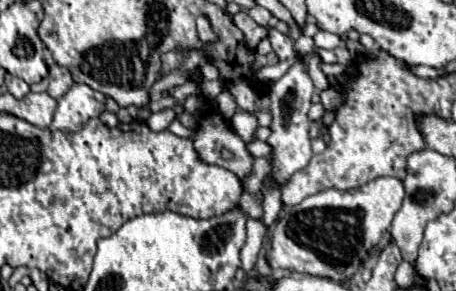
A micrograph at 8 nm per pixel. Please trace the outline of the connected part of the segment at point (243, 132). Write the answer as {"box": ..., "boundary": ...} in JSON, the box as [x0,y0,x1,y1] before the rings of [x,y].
{"box":[232,111,258,143],"boundary":[[[236,111],[234,117],[232,117],[232,125],[234,125],[236,133],[242,137],[242,141],[246,141],[246,143],[254,141],[254,131],[258,127],[254,115],[244,113],[244,111]]]}

